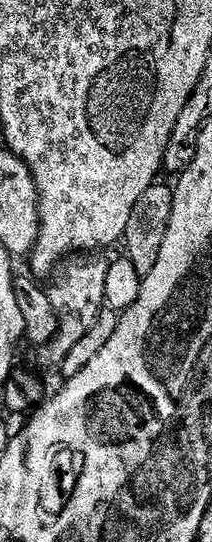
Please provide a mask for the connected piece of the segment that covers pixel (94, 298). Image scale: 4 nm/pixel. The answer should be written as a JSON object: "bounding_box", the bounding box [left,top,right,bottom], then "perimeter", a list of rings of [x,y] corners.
{"bounding_box":[43,255,109,367],"perimeter":[[[73,255],[57,268],[46,292],[50,299],[52,316],[54,318],[54,332],[47,345],[43,346],[44,361],[52,367],[58,367],[70,355],[78,339],[94,327],[94,323],[105,312],[104,296],[106,295],[106,271],[109,262],[103,261],[100,255]]]}

